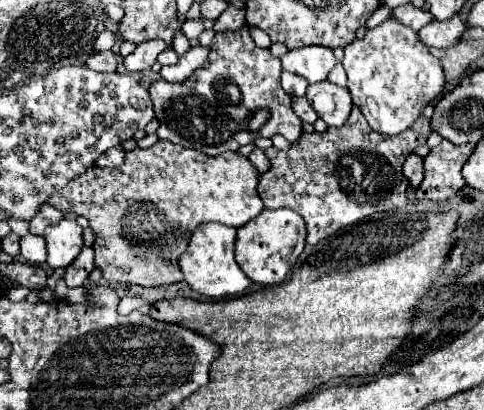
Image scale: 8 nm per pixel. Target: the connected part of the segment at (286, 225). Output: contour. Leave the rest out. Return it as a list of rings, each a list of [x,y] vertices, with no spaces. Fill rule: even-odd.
[[[263,210],[257,218],[237,228],[237,240],[235,240],[235,260],[239,268],[245,272],[249,280],[263,286],[281,284],[291,268],[291,264],[299,258],[299,254],[305,248],[305,222],[303,218],[289,210]]]

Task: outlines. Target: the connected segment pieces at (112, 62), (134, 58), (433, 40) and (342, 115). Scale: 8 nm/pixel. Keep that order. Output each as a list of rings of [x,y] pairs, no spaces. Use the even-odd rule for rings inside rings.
[[[113,50],[97,52],[97,54],[91,54],[85,64],[87,64],[87,68],[91,68],[95,72],[115,72],[117,70],[117,56]]]
[[[147,40],[137,44],[135,52],[129,54],[127,58],[123,58],[123,64],[129,72],[137,72],[137,70],[147,70],[157,62],[157,56],[167,48],[167,44],[163,40]]]
[[[453,16],[447,22],[433,20],[431,24],[423,26],[419,30],[419,38],[433,48],[453,48],[461,42],[465,30],[467,30],[467,24],[459,16]]]
[[[325,80],[319,84],[309,84],[305,96],[327,126],[339,128],[349,118],[353,104],[351,104],[351,94],[347,88],[335,86]]]

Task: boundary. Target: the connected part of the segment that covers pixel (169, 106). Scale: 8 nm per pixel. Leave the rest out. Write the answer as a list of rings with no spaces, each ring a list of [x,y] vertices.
[[[243,24],[239,30],[217,32],[209,50],[209,68],[195,70],[183,82],[171,84],[165,80],[155,80],[149,86],[155,116],[161,122],[157,130],[159,140],[169,140],[173,144],[193,148],[209,156],[217,156],[229,150],[237,152],[241,146],[251,144],[255,138],[261,138],[261,136],[271,138],[275,134],[281,134],[289,142],[297,142],[303,134],[303,122],[291,110],[291,96],[285,94],[279,84],[281,72],[283,72],[281,60],[271,56],[267,48],[259,48],[253,42],[247,24]]]

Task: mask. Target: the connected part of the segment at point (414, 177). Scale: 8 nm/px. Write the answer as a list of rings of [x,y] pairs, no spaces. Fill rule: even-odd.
[[[409,154],[403,164],[403,174],[409,178],[411,186],[419,186],[423,180],[423,158],[417,154]]]

